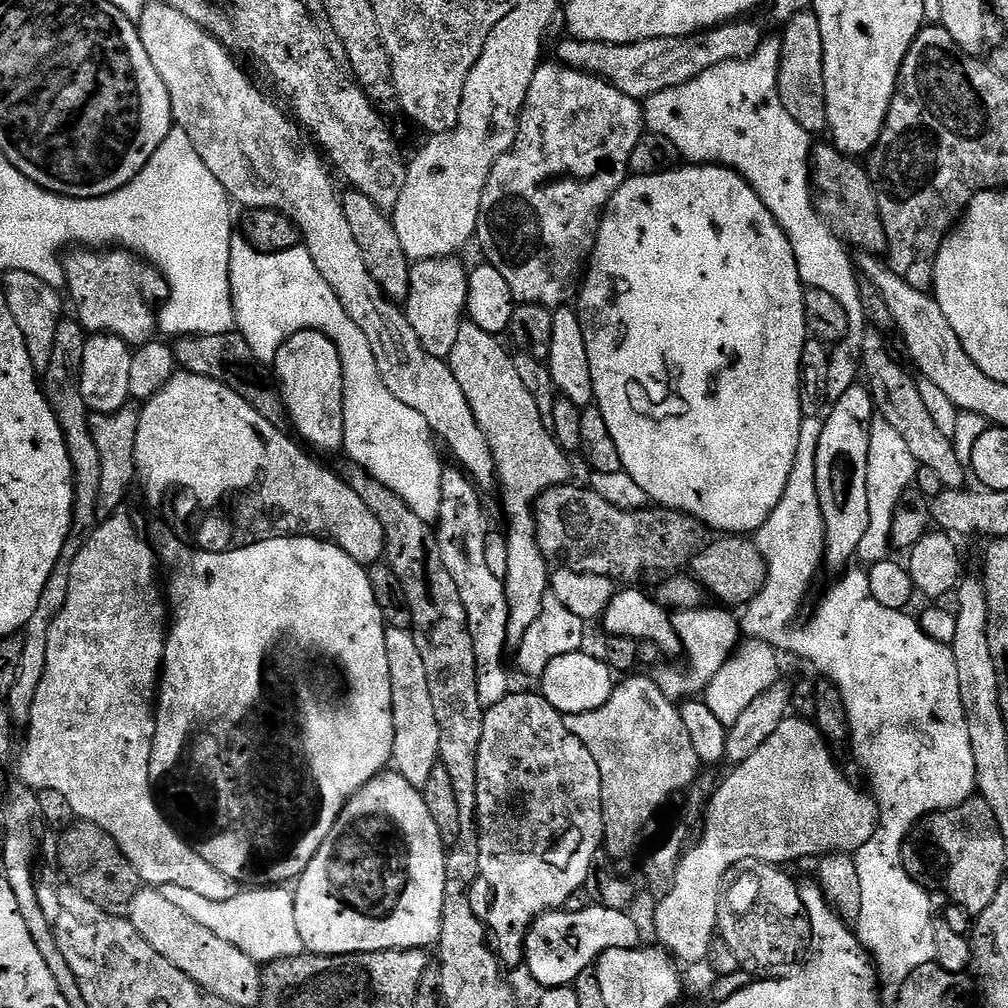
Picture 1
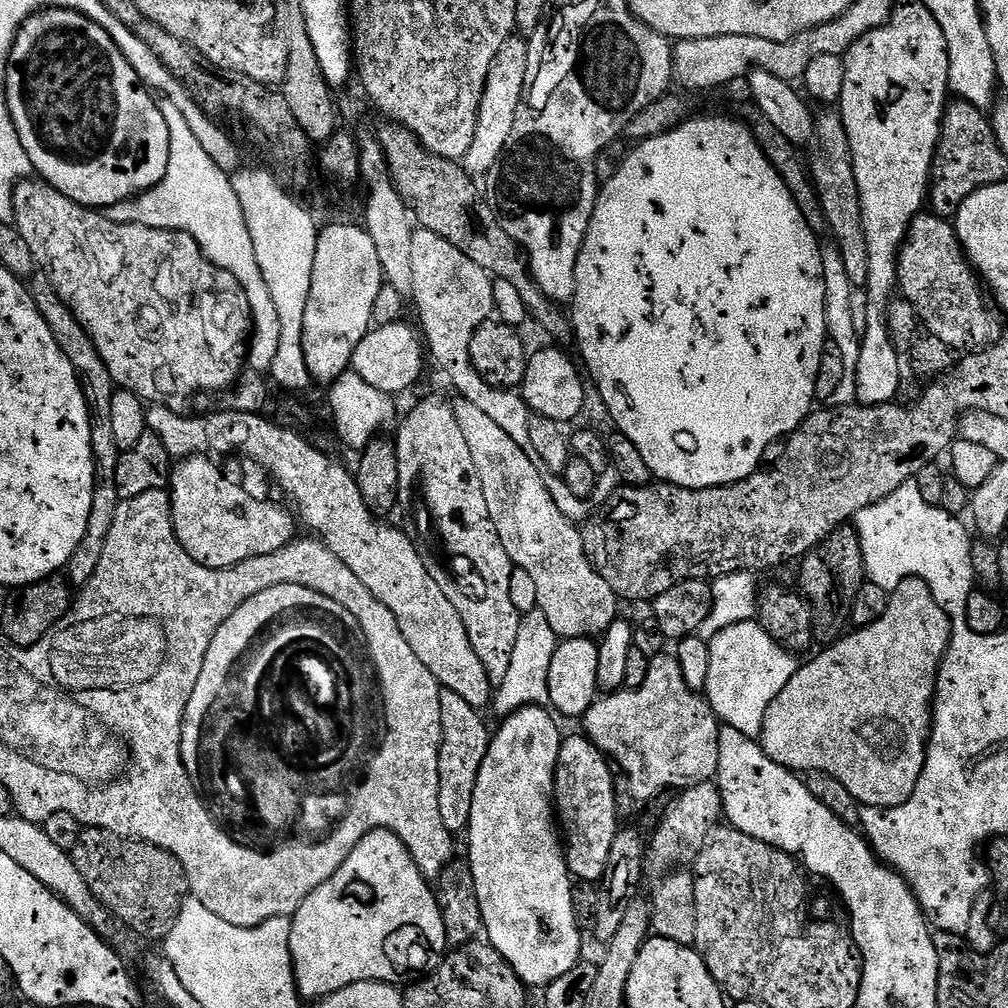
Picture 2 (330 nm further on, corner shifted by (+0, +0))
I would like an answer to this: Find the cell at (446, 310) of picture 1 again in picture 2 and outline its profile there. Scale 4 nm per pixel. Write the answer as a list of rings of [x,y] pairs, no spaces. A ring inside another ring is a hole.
[[[397,322],[373,327],[364,335],[362,342],[358,342],[352,355],[351,371],[378,391],[389,394],[404,392],[407,388],[414,387],[424,372],[426,348],[422,343],[421,333],[415,327],[412,329],[410,325],[404,323]]]

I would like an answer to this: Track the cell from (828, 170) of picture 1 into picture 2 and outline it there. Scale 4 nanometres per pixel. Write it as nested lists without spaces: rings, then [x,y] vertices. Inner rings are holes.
[[[921,214],[912,219],[904,243],[900,245],[897,278],[899,291],[904,291],[913,310],[928,327],[925,328],[927,335],[942,338],[953,352],[979,352],[1005,339],[1004,324],[999,320],[1001,317],[990,307],[989,297],[982,291],[981,281],[960,245],[955,227],[945,217]]]

